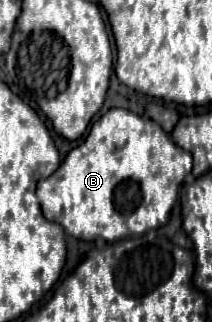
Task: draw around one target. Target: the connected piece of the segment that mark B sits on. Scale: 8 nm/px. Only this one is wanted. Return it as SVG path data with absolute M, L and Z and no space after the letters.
M109 109L97 123L93 123L85 141L69 151L61 167L51 177L39 181L35 195L41 203L43 215L49 221L59 223L67 235L81 241L95 241L101 237L107 243L115 243L123 237L159 229L169 221L183 181L191 173L191 165L191 153L179 149L155 121L127 109Z

